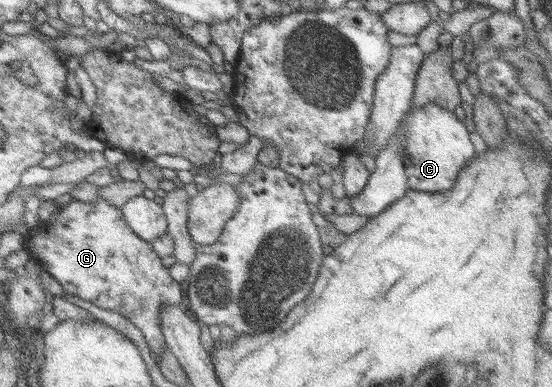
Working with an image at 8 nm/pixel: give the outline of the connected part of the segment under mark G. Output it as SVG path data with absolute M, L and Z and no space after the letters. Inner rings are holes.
M101 198L91 203L72 199L66 205L57 207L44 225L29 228L22 236L23 250L61 286L65 298L77 297L95 307L117 312L141 331L150 353L160 359L166 343L159 330L159 310L163 306L179 306L182 289L171 279L168 269L163 267L150 245L131 232L116 207Z

